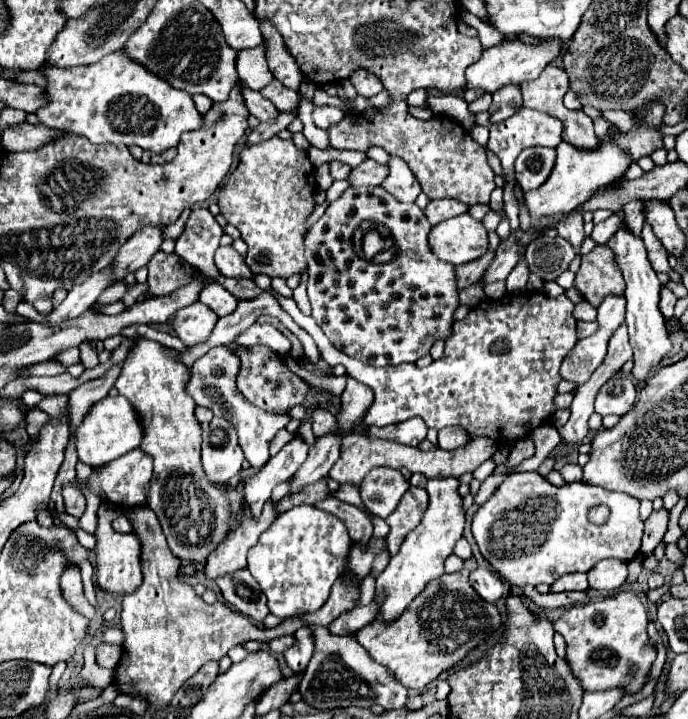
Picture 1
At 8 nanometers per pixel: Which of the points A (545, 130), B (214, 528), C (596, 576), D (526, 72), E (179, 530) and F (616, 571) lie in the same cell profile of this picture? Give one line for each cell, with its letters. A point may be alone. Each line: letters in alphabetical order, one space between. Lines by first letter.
A
B E
C F
D

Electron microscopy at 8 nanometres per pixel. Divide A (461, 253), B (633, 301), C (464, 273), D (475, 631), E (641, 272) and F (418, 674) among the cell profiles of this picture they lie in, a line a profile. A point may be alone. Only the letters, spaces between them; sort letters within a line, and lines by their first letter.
A
B E
C
D F

